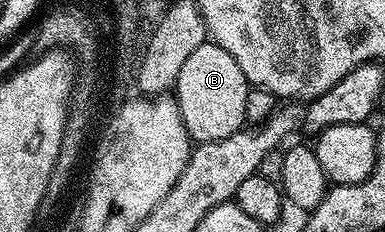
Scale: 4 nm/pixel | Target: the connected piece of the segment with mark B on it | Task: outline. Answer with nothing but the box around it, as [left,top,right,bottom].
[174,43,250,142]

